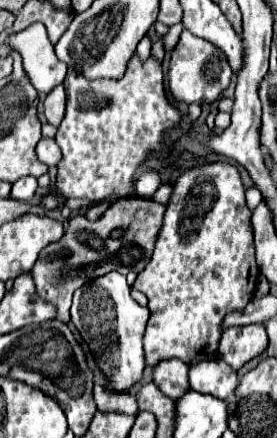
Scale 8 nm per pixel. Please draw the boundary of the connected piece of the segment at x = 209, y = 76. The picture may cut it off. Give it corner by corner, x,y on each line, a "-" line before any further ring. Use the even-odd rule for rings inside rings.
184,30
180,36
180,42
176,44
172,58
170,58
170,92
178,102
216,102
222,92
228,88
232,78
232,68
228,66
228,60
224,58
224,52
216,46
212,46
208,40
196,38
192,32

